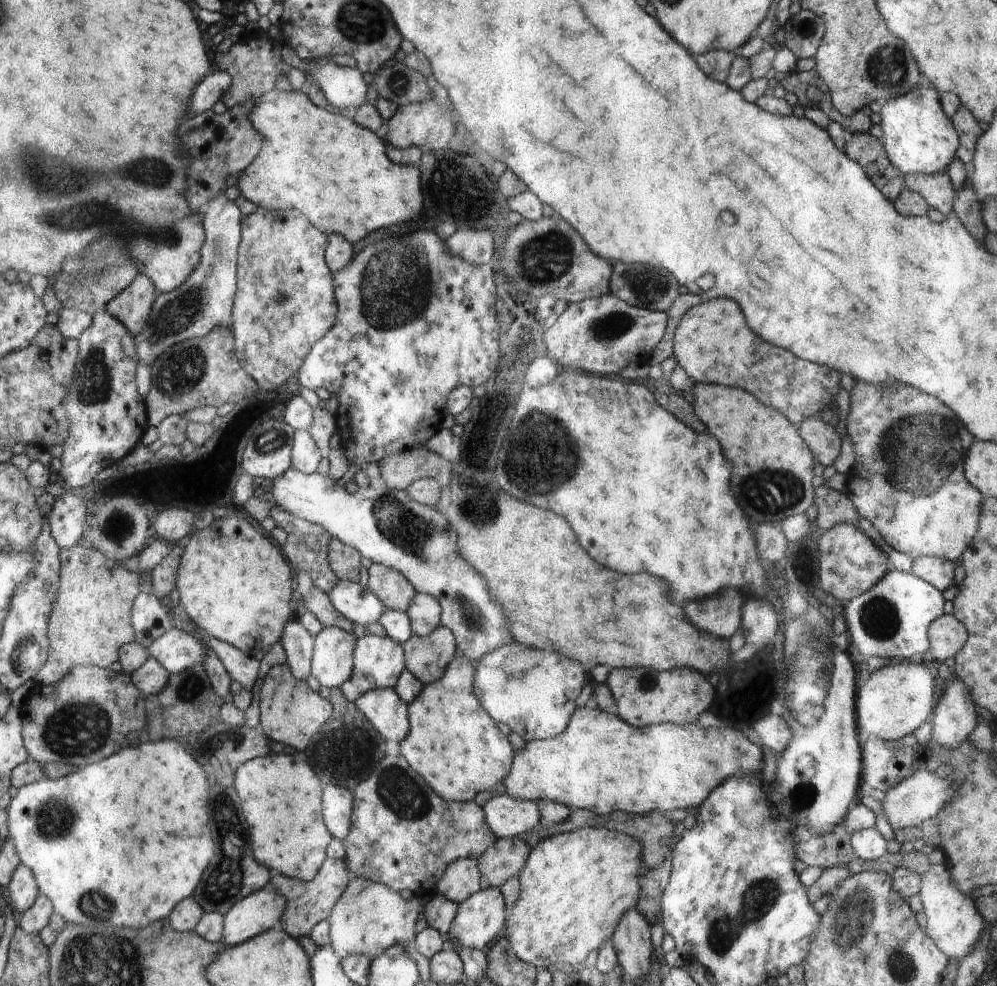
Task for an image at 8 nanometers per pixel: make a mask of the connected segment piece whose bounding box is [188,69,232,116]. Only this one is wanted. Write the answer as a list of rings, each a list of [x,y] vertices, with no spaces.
[[[215,69],[214,72],[208,74],[206,80],[198,84],[198,92],[194,92],[194,100],[190,100],[188,116],[196,116],[196,114],[211,110],[221,100],[222,94],[230,89],[230,82],[232,78],[228,72]]]

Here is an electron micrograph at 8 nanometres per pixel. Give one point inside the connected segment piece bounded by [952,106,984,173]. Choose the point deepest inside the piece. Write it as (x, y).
(969, 131)

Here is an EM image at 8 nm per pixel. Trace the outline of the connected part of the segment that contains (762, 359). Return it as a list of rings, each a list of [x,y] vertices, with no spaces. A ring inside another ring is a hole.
[[[730,298],[708,300],[688,310],[674,334],[674,354],[678,365],[693,381],[737,387],[754,392],[762,404],[780,410],[794,426],[806,420],[812,410],[831,410],[841,390],[840,374],[832,368],[800,359],[788,350],[760,340],[748,326],[740,306]],[[782,398],[794,400],[790,406],[806,406],[808,410],[792,410],[782,406]]]

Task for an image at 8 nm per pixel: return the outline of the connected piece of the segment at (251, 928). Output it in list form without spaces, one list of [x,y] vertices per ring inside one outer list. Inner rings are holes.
[[[272,888],[246,896],[223,916],[225,946],[238,946],[263,934],[264,930],[270,930],[280,920],[285,909],[285,897]]]

